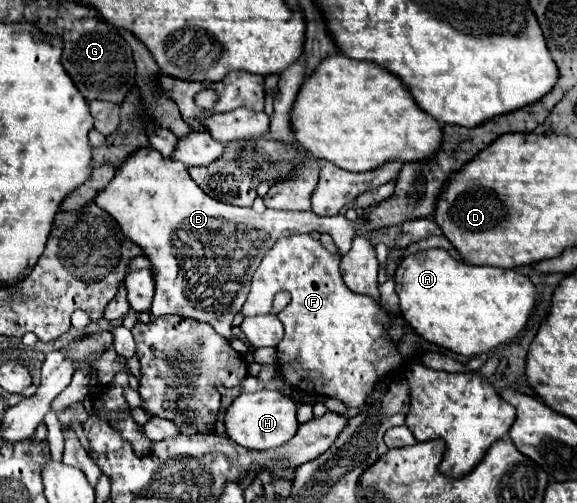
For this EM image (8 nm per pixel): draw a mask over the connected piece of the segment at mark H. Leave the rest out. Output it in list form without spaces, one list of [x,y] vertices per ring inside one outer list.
[[[256,391],[256,393],[242,393],[232,401],[224,415],[226,435],[246,449],[270,449],[284,445],[290,441],[298,429],[296,421],[298,405],[284,397],[280,391]]]

